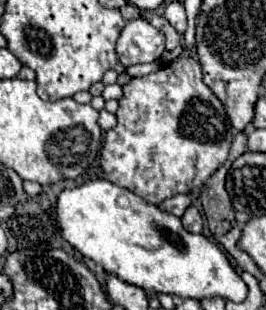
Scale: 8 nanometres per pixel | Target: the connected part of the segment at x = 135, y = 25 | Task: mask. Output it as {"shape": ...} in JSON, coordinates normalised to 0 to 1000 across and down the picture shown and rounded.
{"shape":[[[541,58],[489,65],[436,135],[444,194],[474,219],[526,200],[586,200],[617,161],[617,110]]]}

